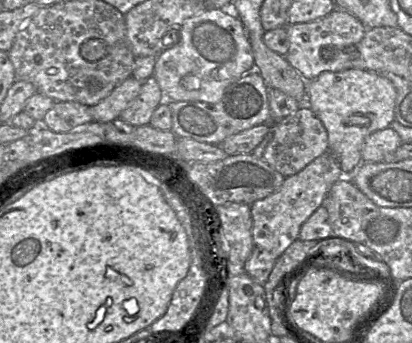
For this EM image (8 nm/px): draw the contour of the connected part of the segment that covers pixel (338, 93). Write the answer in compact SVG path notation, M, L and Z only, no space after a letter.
M349 68L323 72L306 83L305 104L319 118L328 135L328 148L338 160L345 176L351 175L363 162L362 147L370 134L382 130L395 119L396 89L386 77L377 73Z

